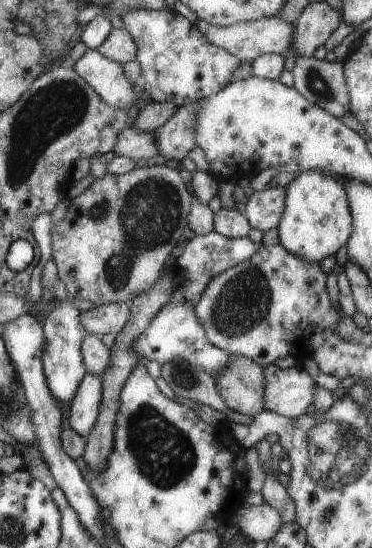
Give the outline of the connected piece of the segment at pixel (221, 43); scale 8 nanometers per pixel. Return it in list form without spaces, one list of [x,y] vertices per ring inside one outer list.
[[[277,16],[250,22],[237,22],[224,28],[211,25],[204,19],[198,18],[195,27],[208,39],[209,43],[230,51],[243,62],[253,61],[257,56],[263,54],[289,54],[296,30],[294,24]]]

